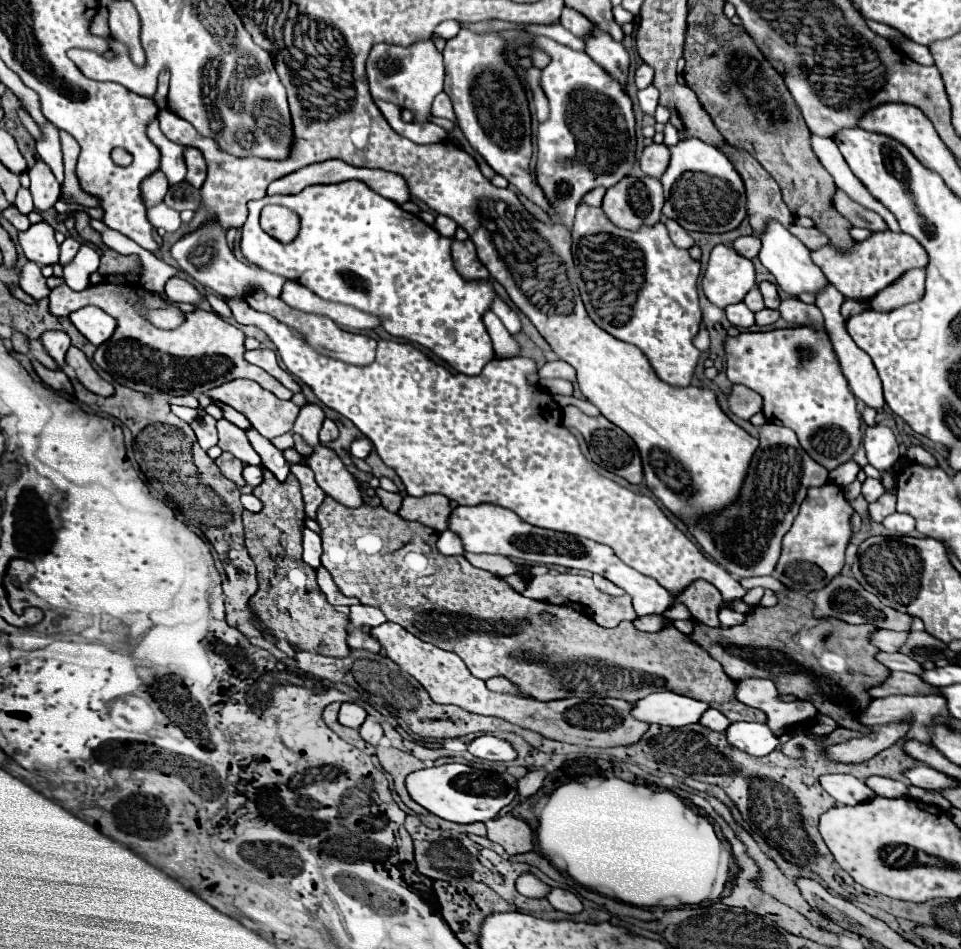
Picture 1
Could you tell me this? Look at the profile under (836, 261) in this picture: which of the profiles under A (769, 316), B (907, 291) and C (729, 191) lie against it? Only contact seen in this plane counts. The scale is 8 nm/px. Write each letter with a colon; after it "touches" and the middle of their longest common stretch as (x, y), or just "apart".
A: apart
B: touches (896, 280)
C: apart

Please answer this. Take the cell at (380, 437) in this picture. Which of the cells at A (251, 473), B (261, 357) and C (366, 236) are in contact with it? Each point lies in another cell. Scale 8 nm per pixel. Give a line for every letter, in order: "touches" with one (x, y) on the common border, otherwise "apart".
A: apart
B: touches (282, 365)
C: touches (476, 374)

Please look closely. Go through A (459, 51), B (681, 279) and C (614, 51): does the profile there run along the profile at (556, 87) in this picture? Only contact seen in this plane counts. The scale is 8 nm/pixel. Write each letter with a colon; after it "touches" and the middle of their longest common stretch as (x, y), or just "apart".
A: touches (544, 194)
B: touches (574, 215)
C: touches (604, 68)

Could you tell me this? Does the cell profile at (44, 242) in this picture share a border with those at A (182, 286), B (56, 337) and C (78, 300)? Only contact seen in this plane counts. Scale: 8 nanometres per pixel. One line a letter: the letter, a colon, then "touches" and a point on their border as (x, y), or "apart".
A: apart
B: apart
C: apart

